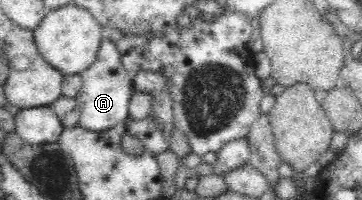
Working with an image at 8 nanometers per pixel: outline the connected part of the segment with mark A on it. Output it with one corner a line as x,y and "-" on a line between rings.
104,32
96,61
88,69
79,73
83,79
83,86
75,97
80,108
78,126
88,131
110,129
116,123
124,122
129,115
129,101
133,94
131,73
122,65
120,52
116,48
117,46
106,37

